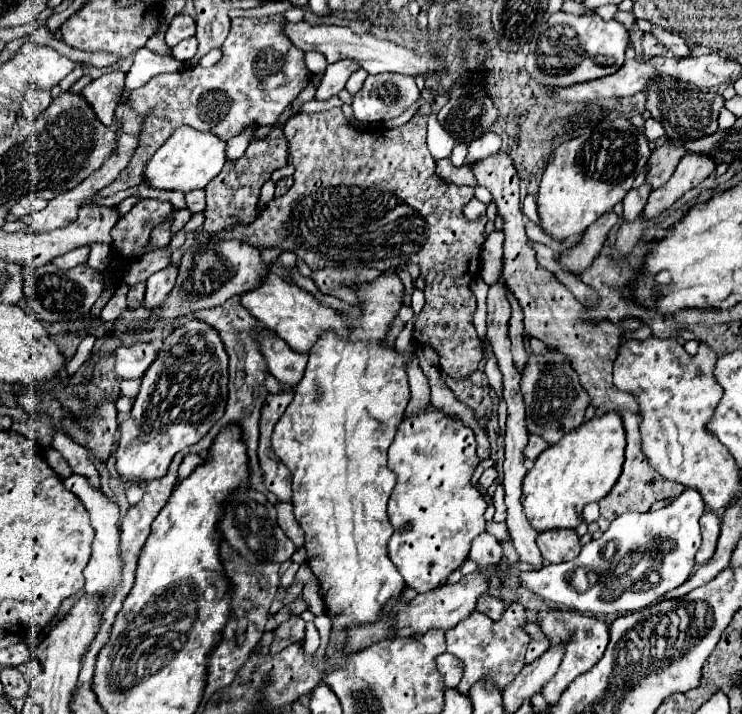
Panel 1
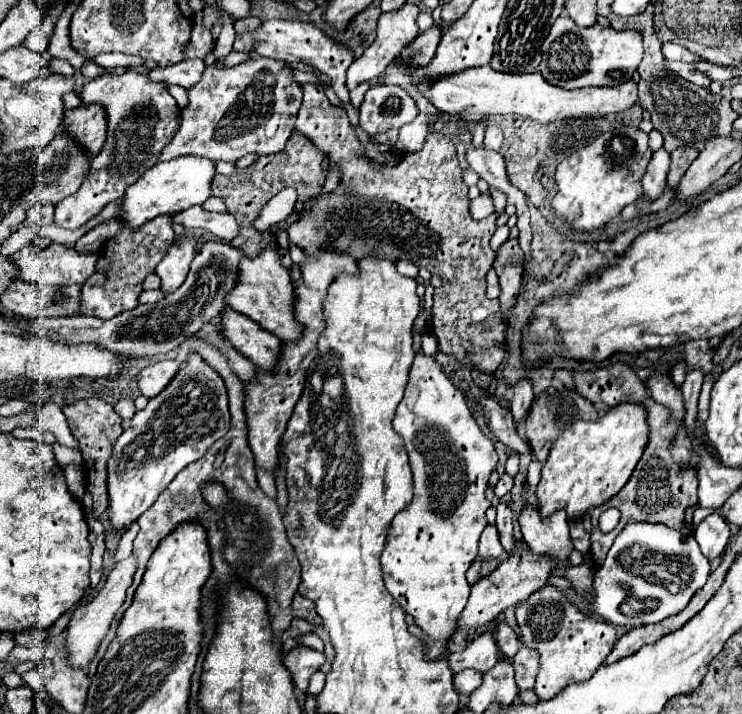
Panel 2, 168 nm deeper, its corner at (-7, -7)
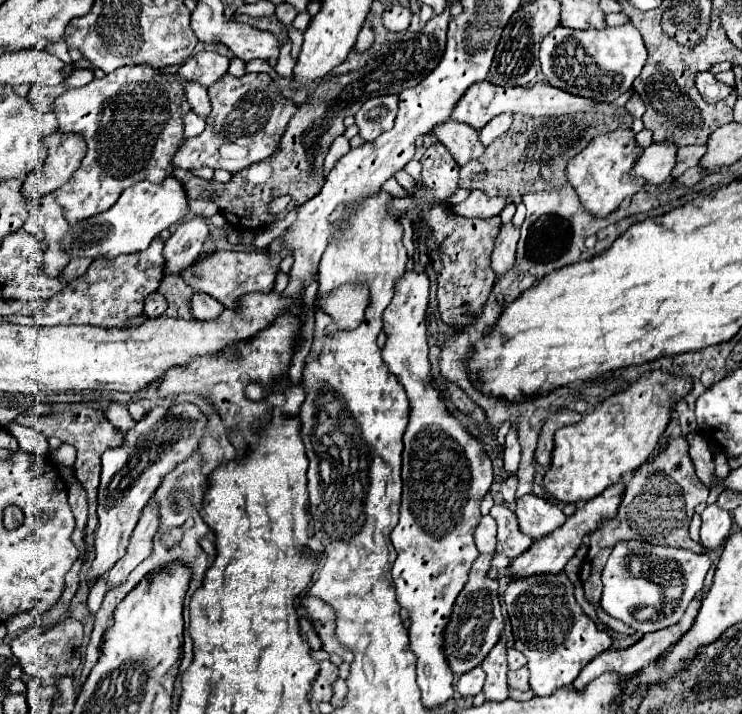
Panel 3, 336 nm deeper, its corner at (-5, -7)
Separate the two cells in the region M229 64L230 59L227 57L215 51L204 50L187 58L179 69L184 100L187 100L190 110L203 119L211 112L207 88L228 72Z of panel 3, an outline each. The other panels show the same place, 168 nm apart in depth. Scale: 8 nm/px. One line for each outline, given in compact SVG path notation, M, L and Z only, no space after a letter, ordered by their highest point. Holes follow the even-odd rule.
M199 51L181 65L179 76L181 80L195 81L209 88L216 79L228 72L230 59L215 51Z
M181 80L181 85L184 91L184 100L187 100L190 110L206 119L208 112L211 112L207 88L195 81L187 80Z

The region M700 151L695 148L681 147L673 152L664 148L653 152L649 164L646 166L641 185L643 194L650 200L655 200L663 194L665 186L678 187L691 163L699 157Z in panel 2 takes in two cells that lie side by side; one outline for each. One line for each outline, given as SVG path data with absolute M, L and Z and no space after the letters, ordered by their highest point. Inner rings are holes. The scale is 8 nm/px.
M681 147L670 152L671 164L667 184L678 187L691 163L699 157L700 151L695 148Z
M664 148L653 152L649 164L646 166L643 176L641 176L643 194L648 199L655 200L663 194L667 185L670 164L670 152L667 152Z

